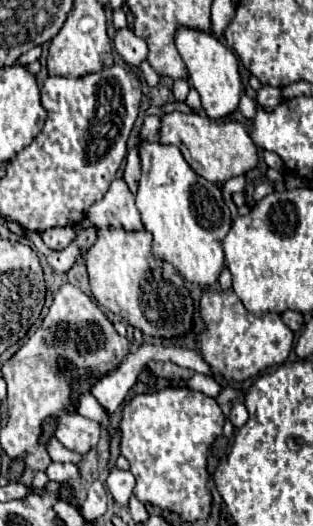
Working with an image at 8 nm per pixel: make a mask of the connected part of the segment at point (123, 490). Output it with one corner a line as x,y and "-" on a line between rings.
111,468
109,476
107,476
107,490
113,494
115,502
119,504
127,504
133,486
135,486
135,476
129,470
119,470
119,468

